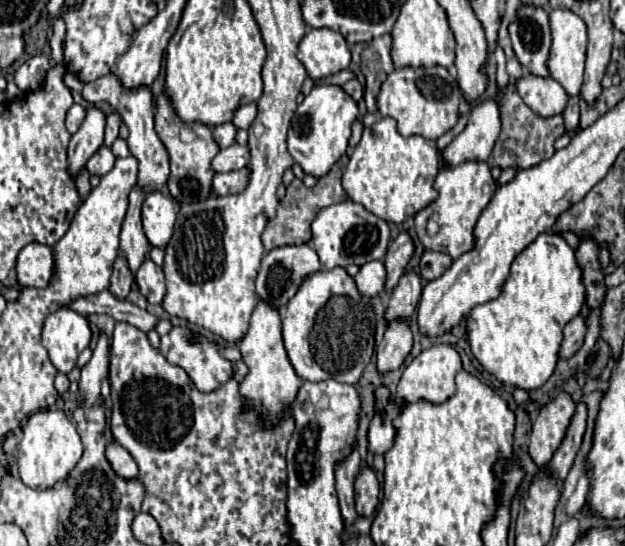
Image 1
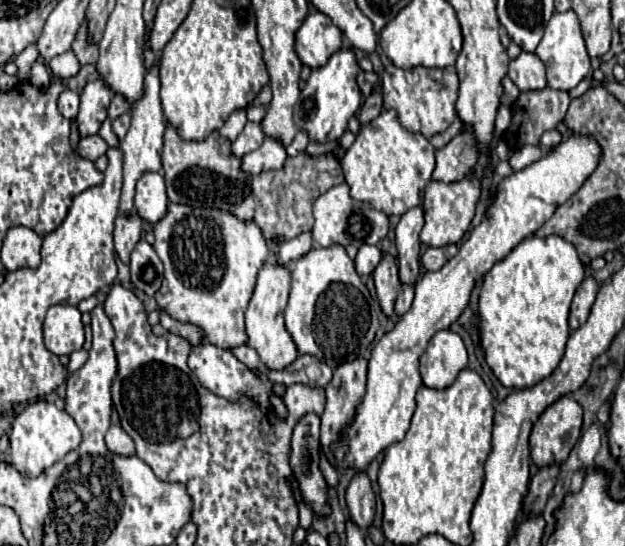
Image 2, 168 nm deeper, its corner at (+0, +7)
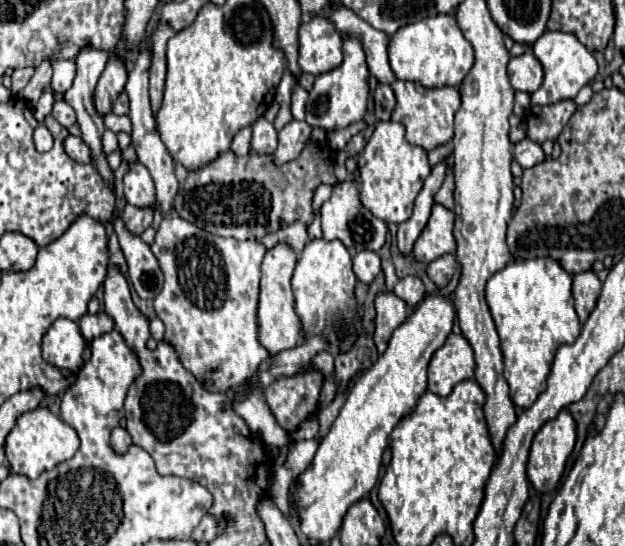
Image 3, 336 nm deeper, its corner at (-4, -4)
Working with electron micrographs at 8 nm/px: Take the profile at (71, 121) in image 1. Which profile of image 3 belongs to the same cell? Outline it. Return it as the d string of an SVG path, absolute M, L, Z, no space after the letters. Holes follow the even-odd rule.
M62 99L54 103L54 107L52 107L52 117L54 117L60 125L64 125L64 127L70 127L70 125L76 123L76 113L74 113L72 107L70 107L68 103L64 103Z

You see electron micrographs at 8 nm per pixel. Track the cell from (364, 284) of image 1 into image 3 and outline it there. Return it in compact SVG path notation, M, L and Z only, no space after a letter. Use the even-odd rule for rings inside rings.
M360 251L354 257L354 273L362 283L370 285L372 279L378 275L378 271L380 271L380 257L374 251Z

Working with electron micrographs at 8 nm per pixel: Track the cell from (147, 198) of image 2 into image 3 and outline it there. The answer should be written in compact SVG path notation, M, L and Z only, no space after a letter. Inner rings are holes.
M140 161L128 165L128 173L124 175L124 197L136 207L148 207L148 203L156 207L156 191L152 177Z

